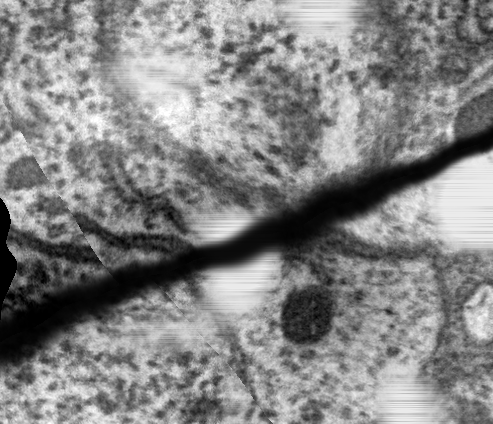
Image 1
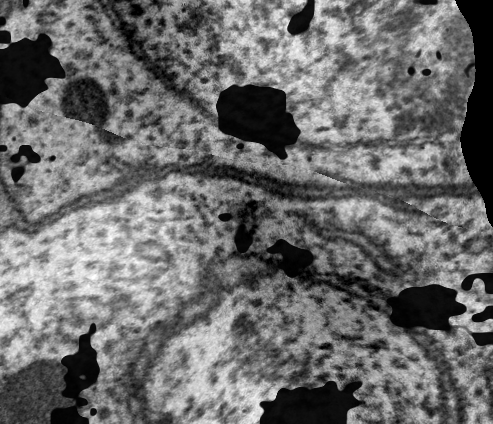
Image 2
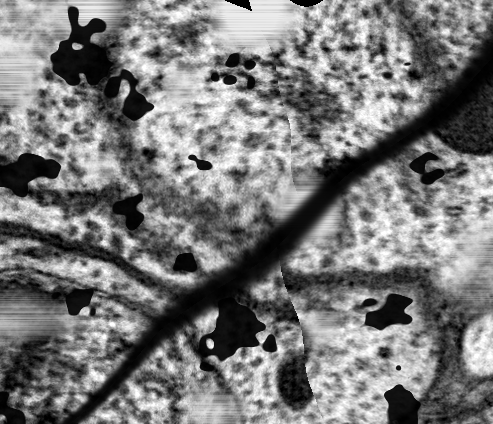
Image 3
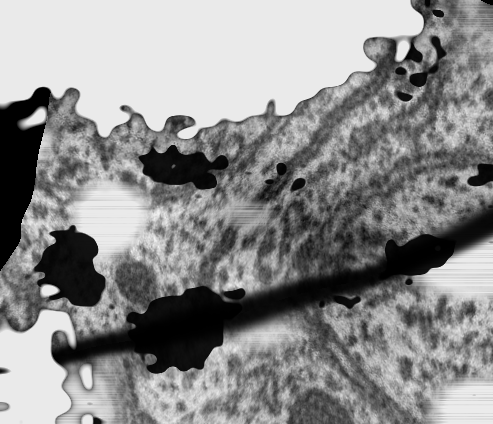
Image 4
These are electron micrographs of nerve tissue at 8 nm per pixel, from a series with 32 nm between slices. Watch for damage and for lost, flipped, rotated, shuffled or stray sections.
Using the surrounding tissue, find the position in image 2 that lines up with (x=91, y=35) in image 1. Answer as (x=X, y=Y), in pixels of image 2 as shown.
(x=454, y=366)

